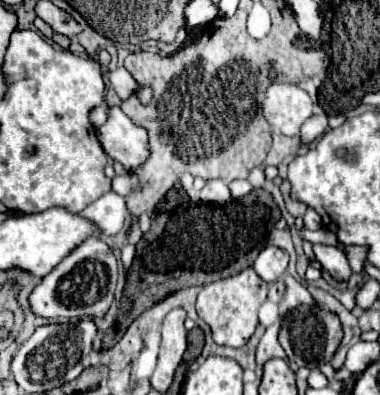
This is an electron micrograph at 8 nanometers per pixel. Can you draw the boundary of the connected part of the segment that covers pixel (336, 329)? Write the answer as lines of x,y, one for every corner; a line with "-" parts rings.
298,306
294,308
282,322
278,332
280,346
284,348
288,360
294,360
298,366
314,368
318,364
326,364
332,360
340,340
342,340
342,326
334,312
322,306

